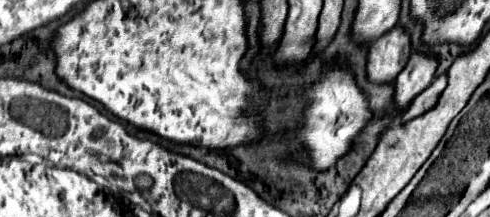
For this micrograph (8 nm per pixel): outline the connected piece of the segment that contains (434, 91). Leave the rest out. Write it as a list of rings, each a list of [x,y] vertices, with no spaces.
[[[443,72],[443,74],[439,74],[439,76],[435,78],[435,82],[431,82],[421,94],[417,94],[417,98],[413,98],[413,102],[409,104],[409,108],[407,108],[405,114],[403,114],[401,122],[409,122],[411,118],[421,116],[425,110],[433,108],[433,106],[437,104],[437,98],[439,98],[441,92],[445,90],[445,86],[447,86],[447,74]]]

